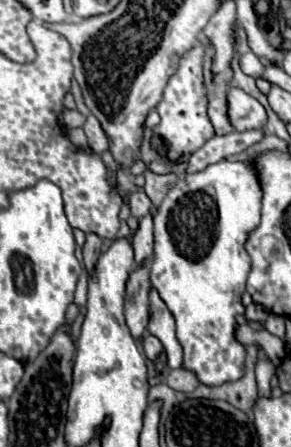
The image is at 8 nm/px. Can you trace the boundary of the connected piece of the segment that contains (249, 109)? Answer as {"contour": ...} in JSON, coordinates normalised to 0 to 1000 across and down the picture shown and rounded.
{"contour":[[[784,195],[777,204],[784,230],[784,266],[811,293],[845,289],[893,289],[914,280],[914,248],[907,239],[832,199]]]}

